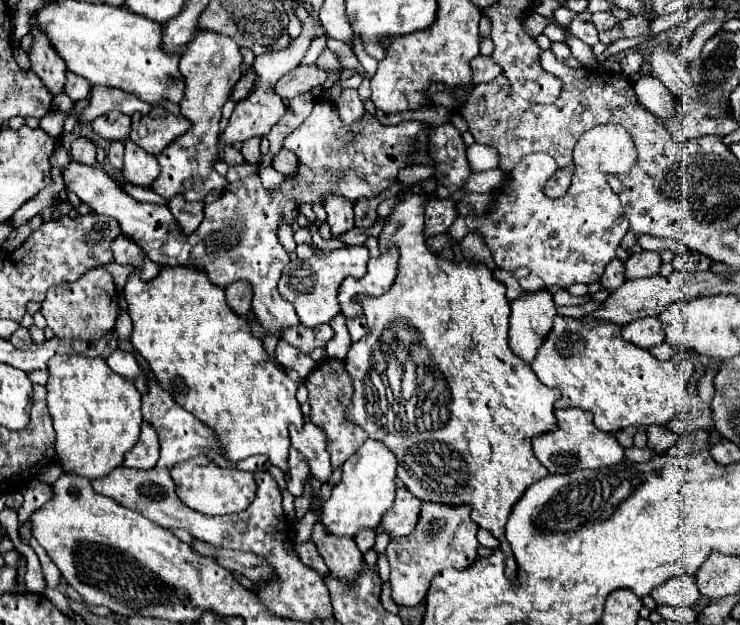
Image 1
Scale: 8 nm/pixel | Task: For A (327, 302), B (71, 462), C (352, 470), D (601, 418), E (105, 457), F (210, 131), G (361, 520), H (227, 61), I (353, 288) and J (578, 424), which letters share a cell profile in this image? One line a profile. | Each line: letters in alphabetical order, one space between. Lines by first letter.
A
B E
C G
D
F H
I
J

